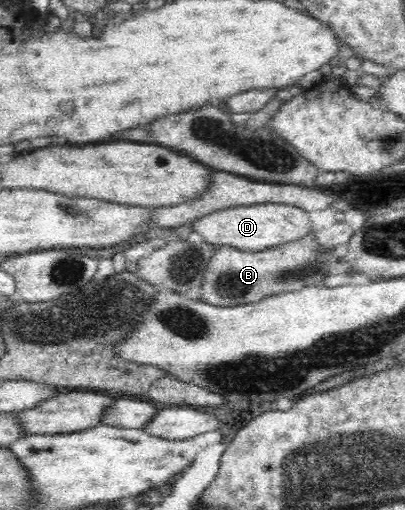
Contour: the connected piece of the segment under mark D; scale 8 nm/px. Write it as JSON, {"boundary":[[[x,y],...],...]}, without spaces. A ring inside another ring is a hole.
{"boundary":[[[256,204],[252,207],[236,207],[212,213],[192,224],[205,241],[215,246],[230,246],[244,252],[262,252],[280,244],[293,243],[304,239],[312,231],[312,222],[306,210],[295,205]]]}

